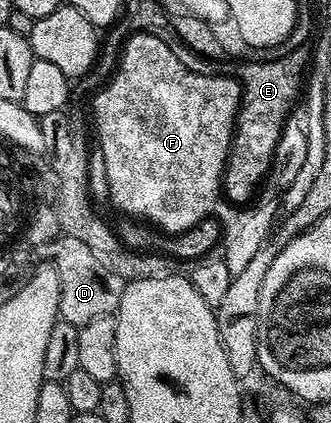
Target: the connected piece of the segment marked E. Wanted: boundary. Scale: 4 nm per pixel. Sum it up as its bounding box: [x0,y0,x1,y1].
[222,48,308,207]

